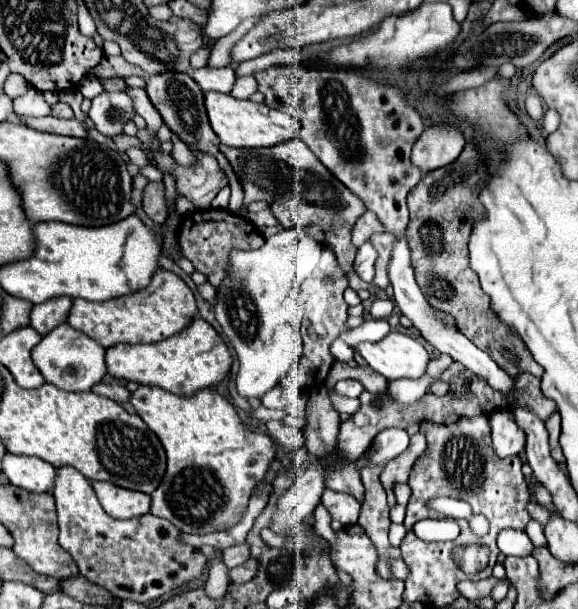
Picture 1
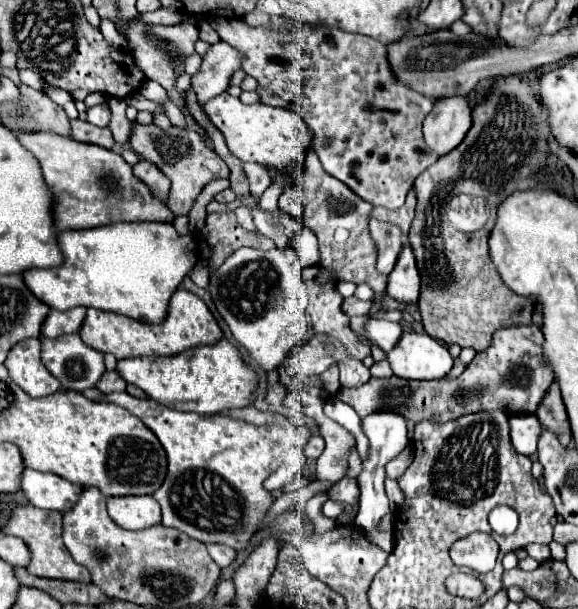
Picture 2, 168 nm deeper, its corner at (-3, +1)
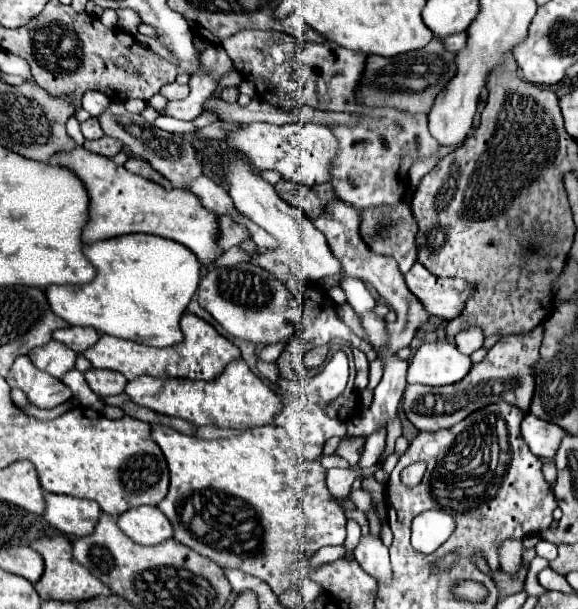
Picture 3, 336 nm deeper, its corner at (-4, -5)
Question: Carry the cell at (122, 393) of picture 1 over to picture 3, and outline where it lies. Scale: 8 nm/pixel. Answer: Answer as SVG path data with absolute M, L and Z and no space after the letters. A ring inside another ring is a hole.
M97 368L87 370L85 380L97 396L121 394L125 390L125 384L127 384L123 374L117 374L117 372L111 372L111 370L97 370Z

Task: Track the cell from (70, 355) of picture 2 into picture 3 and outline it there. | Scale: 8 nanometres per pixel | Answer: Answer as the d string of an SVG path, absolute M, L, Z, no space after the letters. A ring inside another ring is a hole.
M51 340L45 346L39 346L37 350L31 350L29 360L43 372L49 372L55 378L61 378L65 372L69 372L75 366L73 350L69 350L65 344Z

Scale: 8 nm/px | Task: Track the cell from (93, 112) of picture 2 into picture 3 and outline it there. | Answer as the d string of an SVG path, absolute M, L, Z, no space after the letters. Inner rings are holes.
M89 118L87 122L81 124L81 132L83 132L85 140L99 140L103 136L101 126L97 126L97 120L93 120L93 118Z

